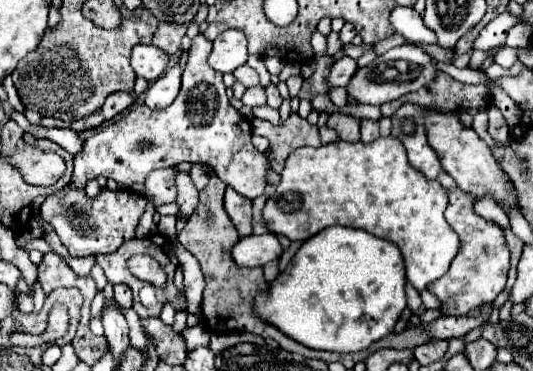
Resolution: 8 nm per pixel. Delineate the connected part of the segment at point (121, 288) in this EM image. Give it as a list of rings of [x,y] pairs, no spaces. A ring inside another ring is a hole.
[[[115,284],[115,300],[119,302],[121,308],[129,310],[131,308],[131,288],[127,284]]]

